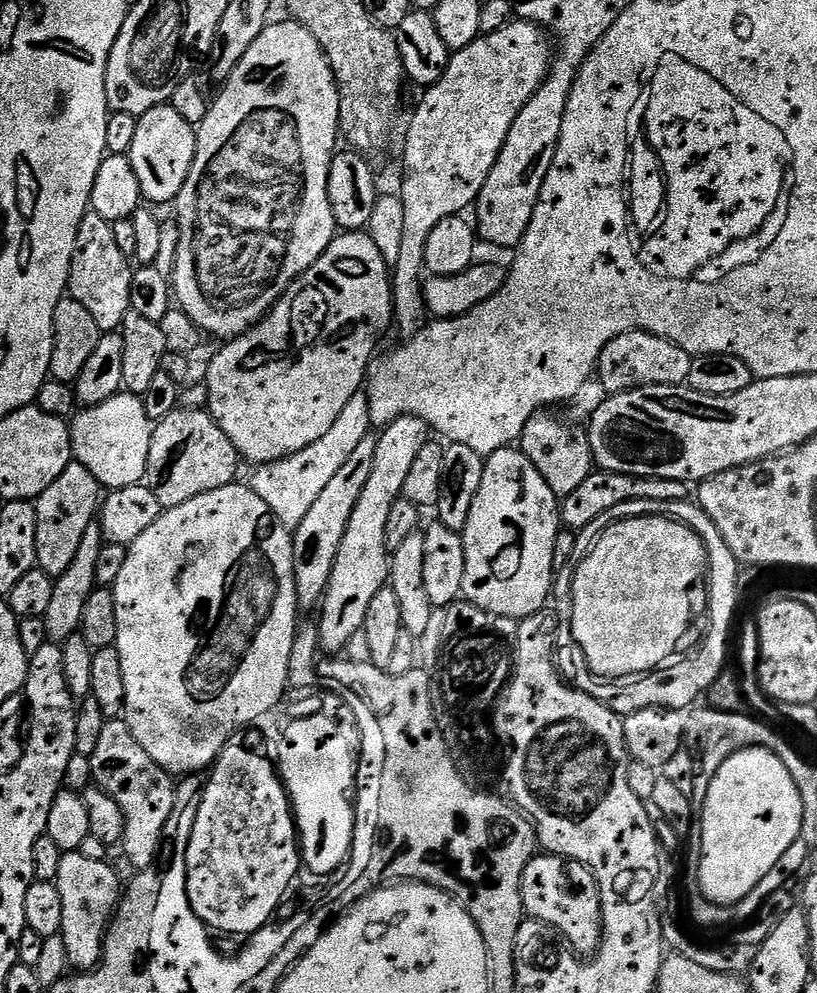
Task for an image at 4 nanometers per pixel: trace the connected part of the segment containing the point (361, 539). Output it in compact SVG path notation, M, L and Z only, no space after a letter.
M400 416L394 423L389 424L387 428L379 433L380 441L378 442L378 450L374 452L374 470L370 470L370 479L366 481L366 490L362 490L362 494L358 497L358 506L354 506L354 514L350 514L350 526L346 526L346 534L342 534L342 546L338 550L338 558L334 562L334 570L330 574L330 583L328 583L328 593L324 596L322 611L319 613L318 627L320 629L320 648L328 654L340 654L344 647L351 642L352 639L361 635L364 623L366 622L366 610L370 606L370 602L374 598L374 594L378 594L378 590L382 590L390 580L390 553L386 546L386 521L390 519L390 509L394 507L394 502L401 499L404 483L406 482L406 474L410 474L410 466L414 466L414 458L418 458L418 452L422 450L424 444L429 443L430 429L424 420L418 419L416 416Z

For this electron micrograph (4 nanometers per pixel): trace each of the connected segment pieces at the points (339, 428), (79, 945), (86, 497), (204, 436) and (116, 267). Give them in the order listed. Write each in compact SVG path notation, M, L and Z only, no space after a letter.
M361 390L346 402L346 410L338 414L338 422L318 438L306 450L302 450L293 456L287 456L285 460L279 460L273 464L262 464L255 469L256 472L250 479L250 487L270 506L270 510L290 530L300 524L306 514L310 514L310 508L318 499L318 494L326 490L327 484L332 481L334 474L342 470L346 458L356 449L358 442L370 434L372 419L370 418L370 406L368 405L367 391Z
M80 851L63 853L54 881L62 894L62 926L59 936L66 946L66 958L77 973L87 974L97 967L104 955L104 938L122 899L122 880L116 877L108 860L86 858Z
M73 462L66 466L58 482L54 482L54 486L50 486L50 490L43 492L34 503L38 514L36 563L42 571L55 578L62 575L70 562L74 562L74 554L78 554L86 526L97 519L102 504L102 489L86 466Z
M180 406L175 412L166 414L166 418L155 421L146 484L152 489L154 498L158 498L161 509L167 510L190 502L190 498L198 498L198 494L210 494L210 490L233 483L240 464L240 451L226 434L222 434L207 411Z
M91 210L84 215L78 226L78 238L68 271L66 289L71 299L82 302L82 306L90 310L90 315L94 317L94 322L98 322L101 333L117 331L131 309L131 280L134 268L130 257L122 254L118 241L114 239L112 225L113 221L102 218Z

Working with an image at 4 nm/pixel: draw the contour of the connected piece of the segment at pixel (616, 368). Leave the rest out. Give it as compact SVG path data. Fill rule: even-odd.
M627 332L618 334L602 350L598 365L598 380L605 393L629 392L635 388L658 386L659 384L683 385L690 374L693 357L674 342L649 332Z

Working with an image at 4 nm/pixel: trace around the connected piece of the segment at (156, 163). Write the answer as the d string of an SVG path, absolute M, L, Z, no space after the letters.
M171 103L159 104L138 117L138 130L130 159L138 174L140 195L149 205L171 205L190 174L196 153L196 128L172 108Z

